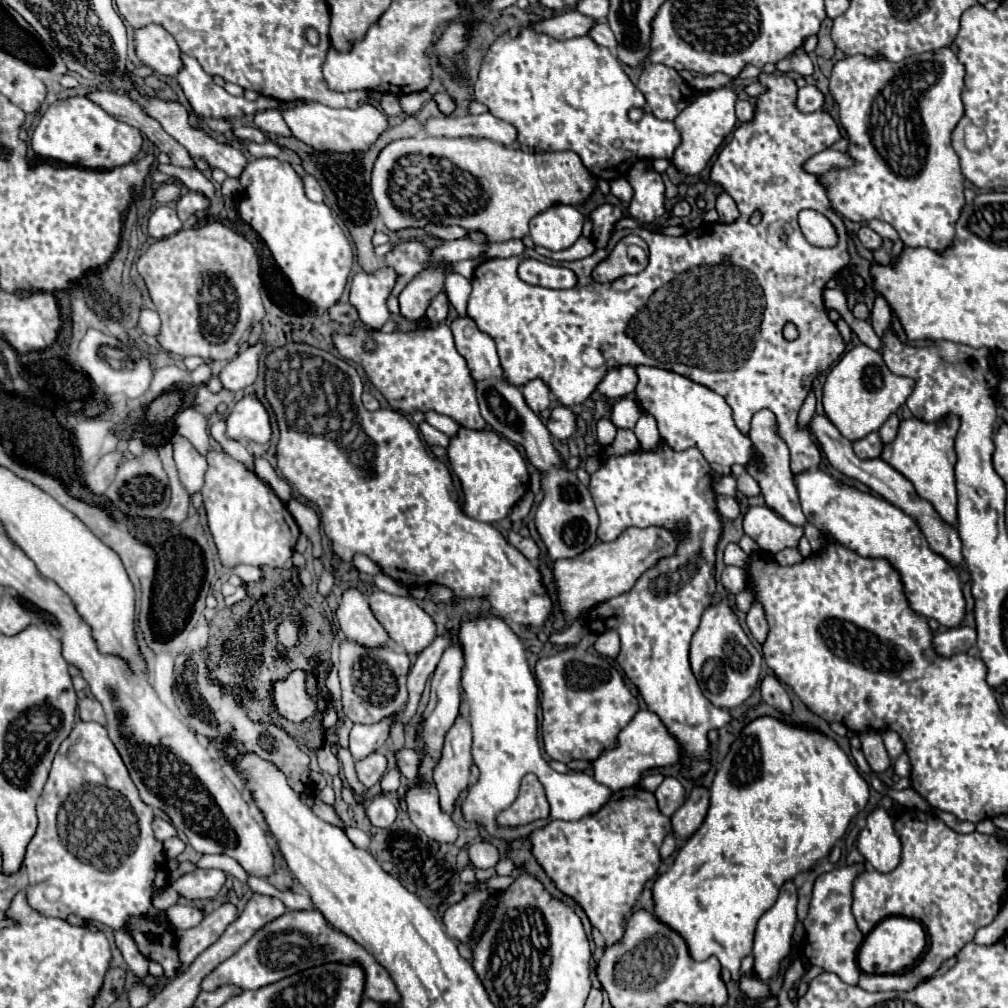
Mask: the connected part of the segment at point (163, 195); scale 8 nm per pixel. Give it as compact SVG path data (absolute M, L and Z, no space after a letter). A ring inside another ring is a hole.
M166 182L166 184L162 184L162 186L154 192L154 198L156 198L156 202L160 202L160 204L176 202L176 200L180 198L180 186L174 184L174 182Z

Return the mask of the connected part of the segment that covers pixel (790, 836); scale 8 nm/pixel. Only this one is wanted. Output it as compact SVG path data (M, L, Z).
M770 716L756 718L754 722L750 722L742 730L738 740L732 744L730 752L726 754L720 770L716 772L712 788L710 788L710 808L708 808L708 814L706 814L702 826L682 844L682 848L676 854L674 864L664 874L660 874L656 878L656 882L652 886L654 916L658 920L662 920L662 924L666 924L670 930L678 932L686 940L686 946L688 946L688 952L690 952L692 960L702 962L708 956L716 956L720 960L720 964L730 970L731 979L737 982L741 977L740 962L742 962L744 956L748 956L752 952L752 938L754 938L754 928L756 928L758 918L776 902L778 892L780 892L780 888L786 882L790 882L794 876L798 876L802 872L812 870L812 866L816 862L820 862L822 858L826 858L830 854L830 850L836 844L836 840L840 840L844 836L850 820L866 806L868 796L870 796L870 790L866 786L866 780L860 776L856 766L852 766L850 758L840 750L840 746L832 738L828 738L828 736L824 736L820 732L810 732L810 730L804 730L804 728L782 724L780 720L770 718Z

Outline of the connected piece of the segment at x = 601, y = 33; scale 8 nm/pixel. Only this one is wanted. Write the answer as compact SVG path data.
M600 22L600 24L596 24L592 30L590 30L590 36L592 36L592 40L596 42L596 44L600 44L600 46L606 46L606 48L610 48L610 50L614 50L616 48L616 38L614 38L614 32L610 30L610 26L608 24L604 24L604 22Z

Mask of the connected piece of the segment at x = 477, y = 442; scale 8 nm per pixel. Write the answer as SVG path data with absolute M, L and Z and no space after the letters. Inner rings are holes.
M460 428L458 436L450 438L448 460L454 474L460 478L466 516L476 518L486 524L500 522L512 510L512 506L528 490L528 468L520 452L500 434L490 430L466 430Z

